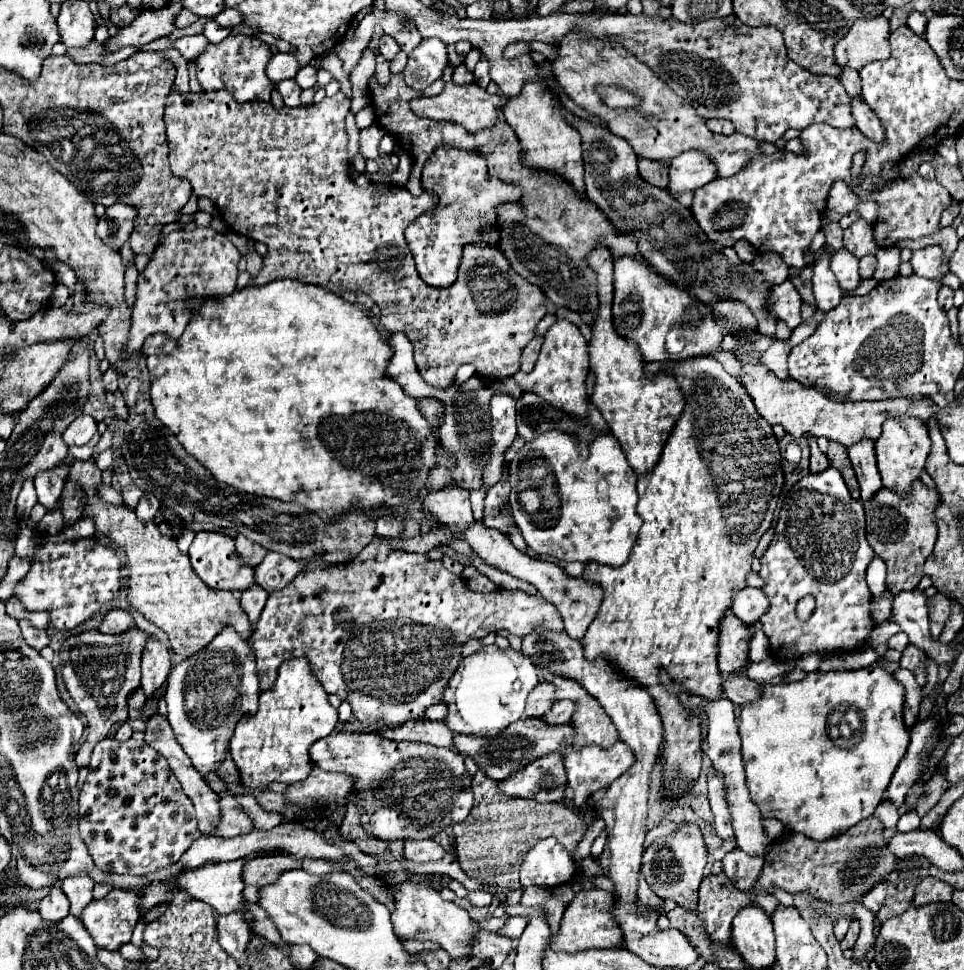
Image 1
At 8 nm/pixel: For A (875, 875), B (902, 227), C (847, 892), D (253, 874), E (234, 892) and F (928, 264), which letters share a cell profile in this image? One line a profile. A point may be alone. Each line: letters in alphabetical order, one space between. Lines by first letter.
A C
B
D
E
F

